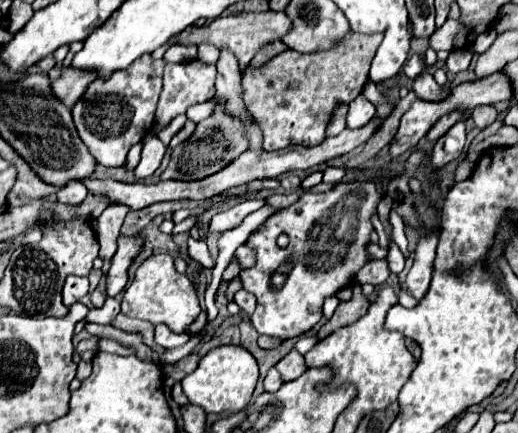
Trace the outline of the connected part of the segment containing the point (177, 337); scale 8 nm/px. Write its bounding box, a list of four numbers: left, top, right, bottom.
[156,324,190,348]

